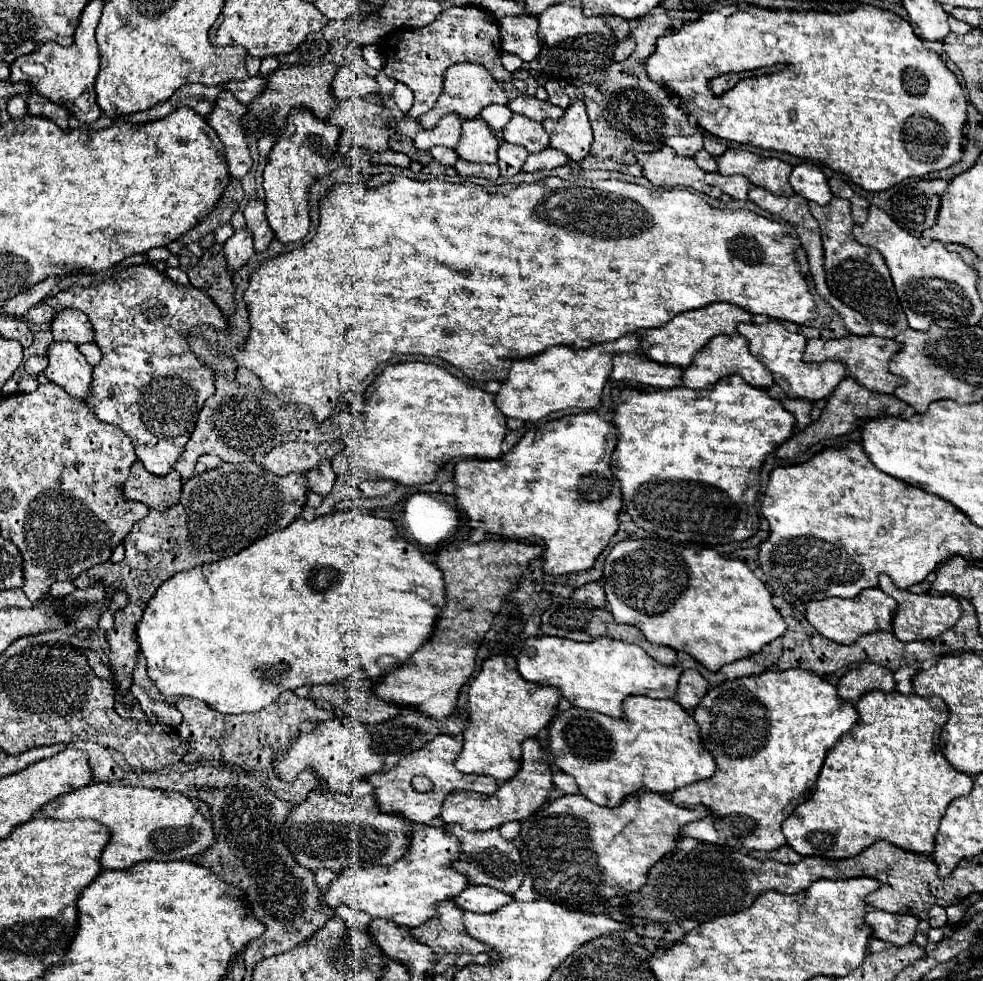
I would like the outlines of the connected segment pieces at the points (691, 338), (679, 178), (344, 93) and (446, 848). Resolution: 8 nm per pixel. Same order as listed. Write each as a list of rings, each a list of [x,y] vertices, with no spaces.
[[[716,302],[698,310],[682,312],[668,320],[666,324],[650,330],[640,330],[640,354],[658,362],[658,364],[674,364],[686,368],[692,364],[694,354],[716,334],[734,334],[740,322],[752,322],[752,314],[726,302]]]
[[[662,146],[658,152],[638,152],[636,160],[642,166],[644,176],[656,188],[694,188],[710,198],[722,196],[722,190],[704,182],[704,172],[692,158],[674,156],[670,146]]]
[[[338,68],[334,80],[332,80],[332,96],[336,100],[346,98],[364,98],[368,94],[374,94],[378,90],[378,84],[372,76],[358,68]]]
[[[424,826],[414,832],[410,852],[402,856],[402,860],[396,860],[390,866],[340,870],[322,896],[322,904],[330,908],[340,904],[356,906],[372,918],[386,918],[394,920],[398,926],[416,928],[432,918],[438,918],[436,906],[460,896],[460,892],[468,886],[468,876],[452,868],[456,860],[460,860],[460,840],[444,828]]]

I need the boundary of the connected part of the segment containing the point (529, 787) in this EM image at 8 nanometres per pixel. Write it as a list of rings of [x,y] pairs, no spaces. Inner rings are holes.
[[[528,738],[522,744],[522,764],[514,778],[504,782],[500,790],[492,796],[480,796],[476,792],[452,792],[442,806],[440,820],[444,824],[460,824],[464,830],[492,830],[512,820],[526,820],[532,816],[546,800],[552,790],[552,770],[546,754],[536,738]]]

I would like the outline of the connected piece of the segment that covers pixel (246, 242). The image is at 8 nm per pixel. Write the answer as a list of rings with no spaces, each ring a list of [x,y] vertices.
[[[248,228],[238,230],[230,240],[224,242],[222,250],[224,250],[224,254],[226,254],[228,270],[230,270],[230,272],[240,270],[240,268],[248,262],[248,258],[254,254],[252,240],[250,240],[250,230],[248,230]]]

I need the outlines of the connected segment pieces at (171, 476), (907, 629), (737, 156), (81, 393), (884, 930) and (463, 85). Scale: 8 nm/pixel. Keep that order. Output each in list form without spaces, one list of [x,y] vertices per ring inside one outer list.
[[[138,460],[132,464],[130,476],[124,484],[124,496],[136,502],[144,502],[152,510],[166,510],[174,506],[180,498],[182,480],[176,470],[158,478],[142,468]]]
[[[880,574],[878,576],[878,588],[884,590],[888,596],[896,600],[896,612],[892,616],[892,632],[898,640],[902,642],[912,642],[912,640],[926,640],[926,638],[936,638],[944,630],[952,628],[954,622],[960,618],[962,608],[956,598],[944,594],[944,596],[930,596],[930,594],[912,594],[908,590],[896,588],[890,576]]]
[[[732,148],[726,150],[722,156],[718,156],[716,162],[718,162],[718,172],[722,176],[740,174],[746,176],[754,186],[762,186],[772,194],[782,194],[782,196],[794,194],[788,182],[792,166],[782,160],[762,158],[742,148]]]
[[[52,342],[48,348],[48,368],[46,378],[60,386],[70,398],[86,402],[92,392],[92,366],[78,352],[76,344]]]
[[[870,908],[866,914],[868,924],[874,930],[874,938],[892,942],[896,946],[906,946],[914,940],[918,918],[910,914],[890,914]]]
[[[454,64],[444,74],[444,90],[442,90],[436,106],[430,112],[426,112],[426,116],[420,116],[420,124],[422,124],[422,128],[434,128],[440,122],[440,118],[450,112],[456,112],[458,116],[472,120],[480,114],[482,108],[486,108],[490,104],[508,104],[506,92],[490,76],[490,72],[486,68],[482,68],[480,64]]]

